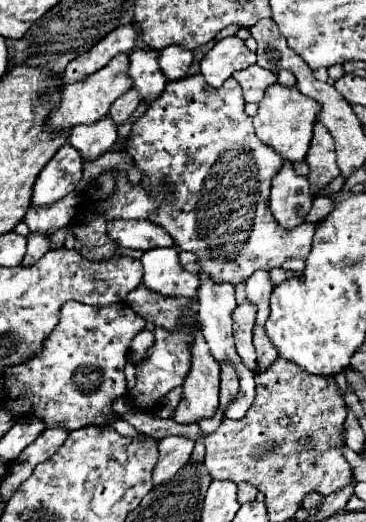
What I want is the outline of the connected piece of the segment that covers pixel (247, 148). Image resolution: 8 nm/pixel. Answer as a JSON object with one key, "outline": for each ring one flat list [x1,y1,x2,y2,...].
{"outline":[[200,74,196,76,188,76,188,78,182,78,182,80,176,80,176,82,168,82,166,84,166,90,162,92,160,98,156,98,150,108,144,112,144,116,140,116,134,124,132,124,132,130,130,130,130,136,128,136,128,146,126,146,126,152,132,156,136,168,140,168,142,172,142,186,144,190,148,190,152,196,160,194,164,188,170,188,170,196,166,196,158,208,154,210,154,214,150,214,150,222,162,226,174,240,174,246,178,246,180,250,190,250,190,252,196,252,202,260,202,276,210,276,212,280,216,282,230,282,230,284,242,284,246,282,246,278,250,278,252,272,264,268,264,270,272,270,272,268,280,268,286,260,290,258,300,258,300,260,306,260,308,254,310,254,310,248,312,248,312,234,314,234,314,224,302,224,302,226,296,226,294,230,282,230,282,226,278,226,278,222,274,222,274,216,270,214,268,210,268,196,270,196,270,180,272,176,280,170,282,166,282,156,274,150,270,150,270,146,266,146,262,140,256,138,254,134,254,126,252,126,252,118,244,114,244,98,242,98,242,88,238,86,238,82,234,78,228,78,220,88,210,88,206,84,204,78,200,78]]}

